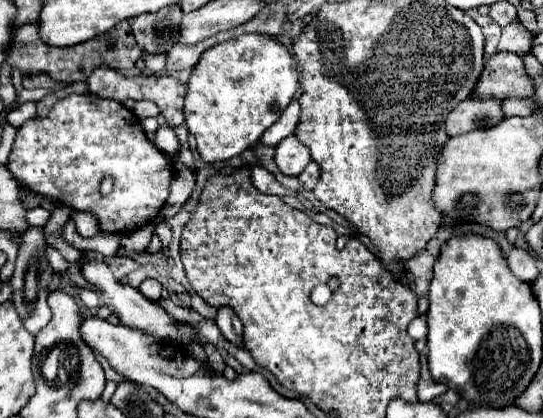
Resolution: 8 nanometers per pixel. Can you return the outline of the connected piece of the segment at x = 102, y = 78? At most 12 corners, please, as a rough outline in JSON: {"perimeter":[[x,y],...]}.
{"perimeter":[[98,65],[90,93],[124,103],[150,99],[182,125],[186,83],[168,75],[124,77]]}

